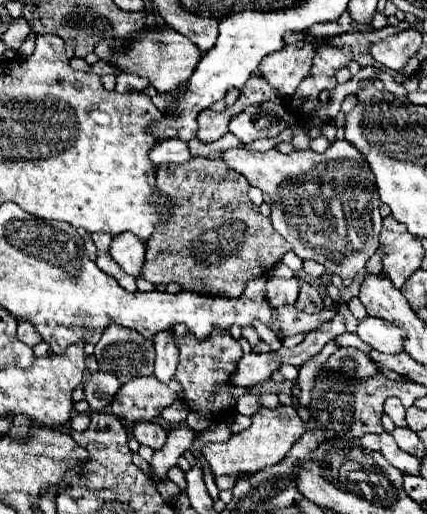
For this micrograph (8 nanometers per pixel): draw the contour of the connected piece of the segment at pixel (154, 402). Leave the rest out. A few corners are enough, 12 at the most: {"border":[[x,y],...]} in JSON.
{"border":[[154,376],[120,386],[110,410],[122,420],[150,420],[180,398]]}

